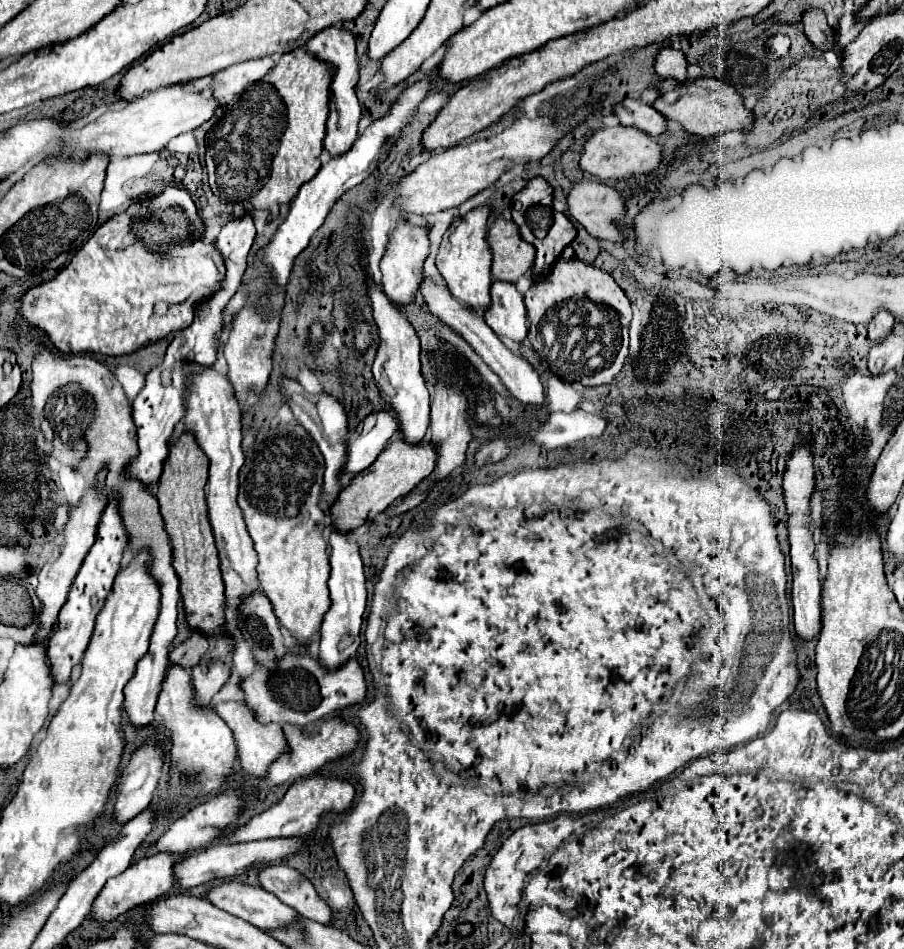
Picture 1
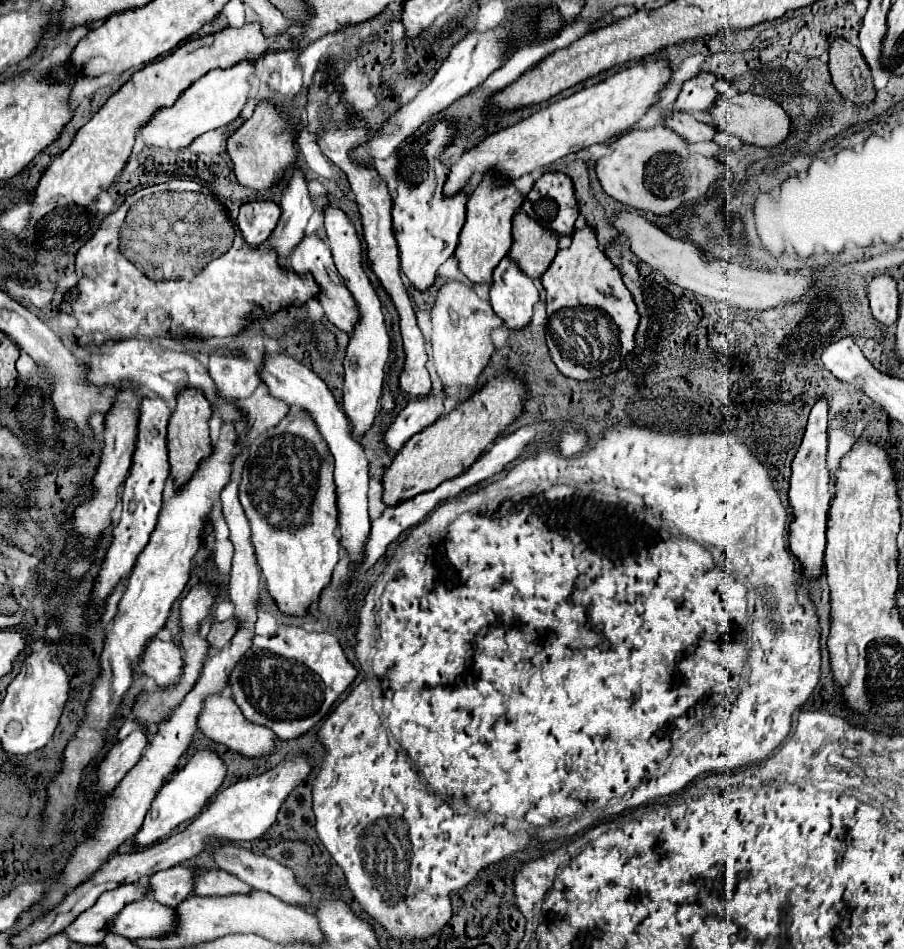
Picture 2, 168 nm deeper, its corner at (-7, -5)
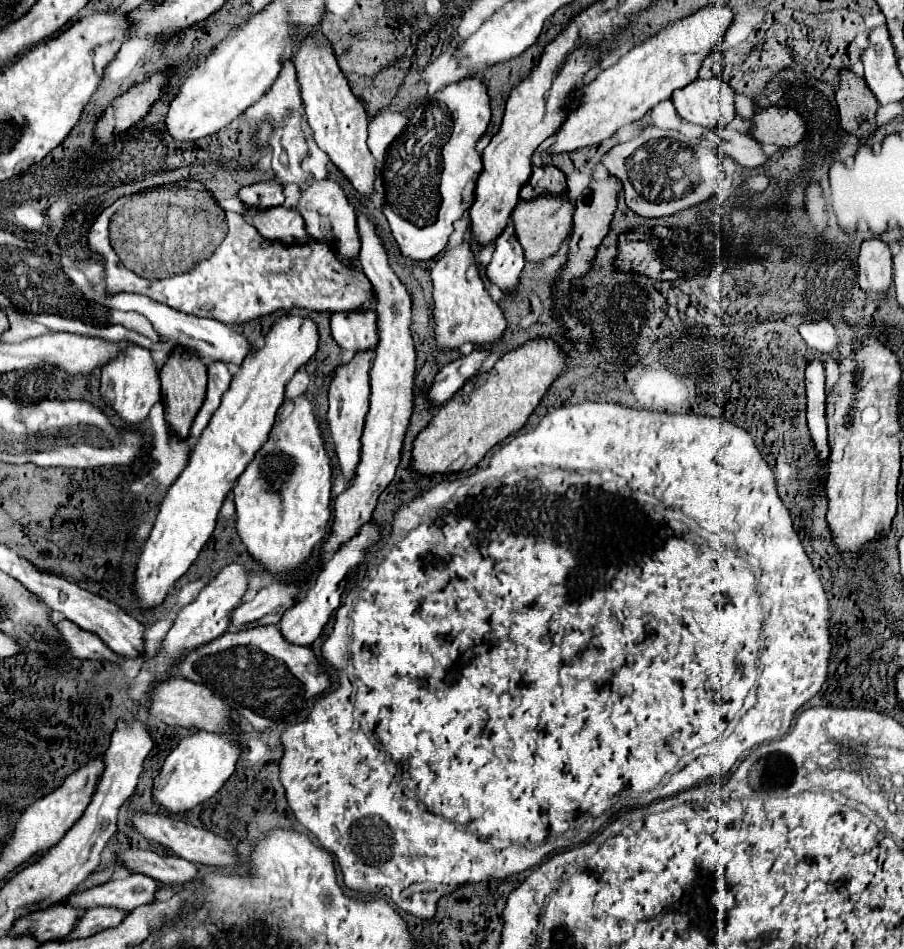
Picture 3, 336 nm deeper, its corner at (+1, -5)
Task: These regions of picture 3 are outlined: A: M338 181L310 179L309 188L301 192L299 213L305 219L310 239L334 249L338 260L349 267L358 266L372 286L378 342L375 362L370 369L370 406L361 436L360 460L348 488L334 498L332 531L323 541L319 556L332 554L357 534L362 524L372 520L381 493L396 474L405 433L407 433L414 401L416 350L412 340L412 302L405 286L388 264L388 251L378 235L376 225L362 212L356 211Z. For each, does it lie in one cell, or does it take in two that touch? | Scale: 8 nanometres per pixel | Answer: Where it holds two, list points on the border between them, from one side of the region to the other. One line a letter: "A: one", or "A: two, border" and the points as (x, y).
A: two, border (356, 211), (356, 223), (360, 237), (360, 250), (356, 259), (356, 265)

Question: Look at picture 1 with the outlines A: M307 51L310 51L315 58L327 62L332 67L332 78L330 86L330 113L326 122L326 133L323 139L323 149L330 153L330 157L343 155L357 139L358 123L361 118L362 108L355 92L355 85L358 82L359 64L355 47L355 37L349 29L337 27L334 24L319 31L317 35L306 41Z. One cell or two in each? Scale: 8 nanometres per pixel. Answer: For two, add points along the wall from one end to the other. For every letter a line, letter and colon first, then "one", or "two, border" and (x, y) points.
A: one

